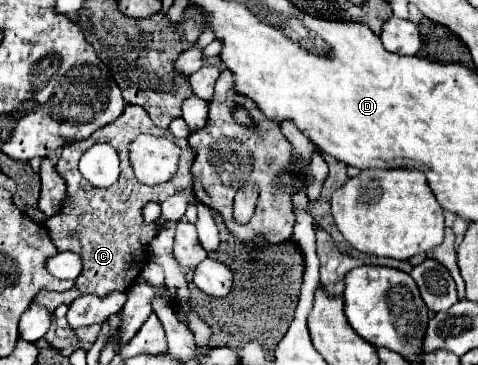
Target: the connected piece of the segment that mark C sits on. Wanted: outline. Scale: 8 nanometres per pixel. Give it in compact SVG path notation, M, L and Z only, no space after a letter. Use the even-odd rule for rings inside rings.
M127 105L125 111L109 125L97 129L89 139L85 141L73 141L67 143L63 147L63 153L59 157L57 163L57 173L65 179L67 183L67 197L65 203L61 205L61 211L53 217L49 217L45 221L49 235L57 247L57 251L71 251L77 253L83 259L83 271L81 275L75 279L75 287L63 293L57 291L39 291L33 299L33 303L45 307L49 313L53 313L59 305L69 305L71 301L75 301L81 295L97 295L97 297L105 297L113 291L121 291L125 293L137 279L137 275L143 271L145 261L149 257L149 241L155 237L160 231L160 227L155 227L153 223L143 223L141 217L141 209L149 203L149 201L165 201L169 195L175 195L179 191L191 189L193 187L193 179L191 179L191 163L193 163L193 151L187 145L187 139L174 138L174 142L180 148L179 169L173 175L171 181L167 181L163 187L147 187L143 183L137 183L137 177L133 175L133 167L131 163L125 159L125 151L129 147L129 143L141 135L165 135L167 139L173 139L173 135L167 129L159 129L149 115L145 115L143 107L133 107ZM95 143L109 143L121 159L121 177L119 181L109 187L109 189L97 189L91 187L83 175L77 169L79 157L83 155L83 151Z

